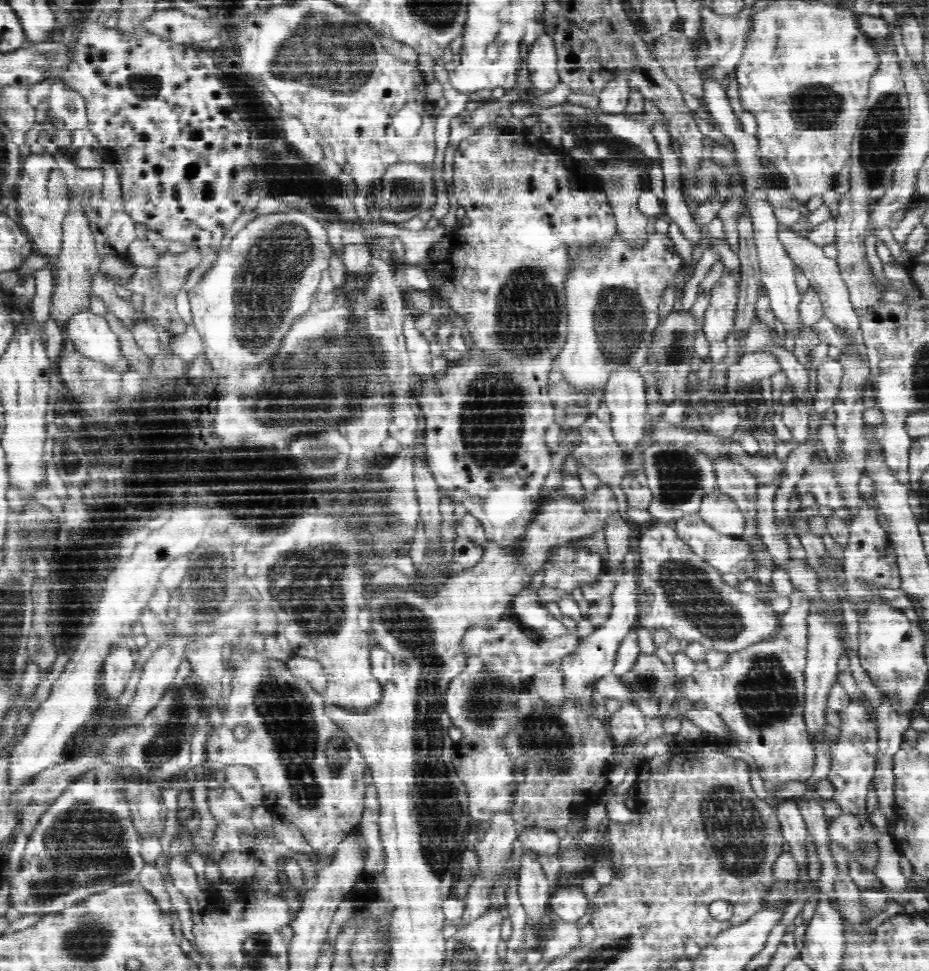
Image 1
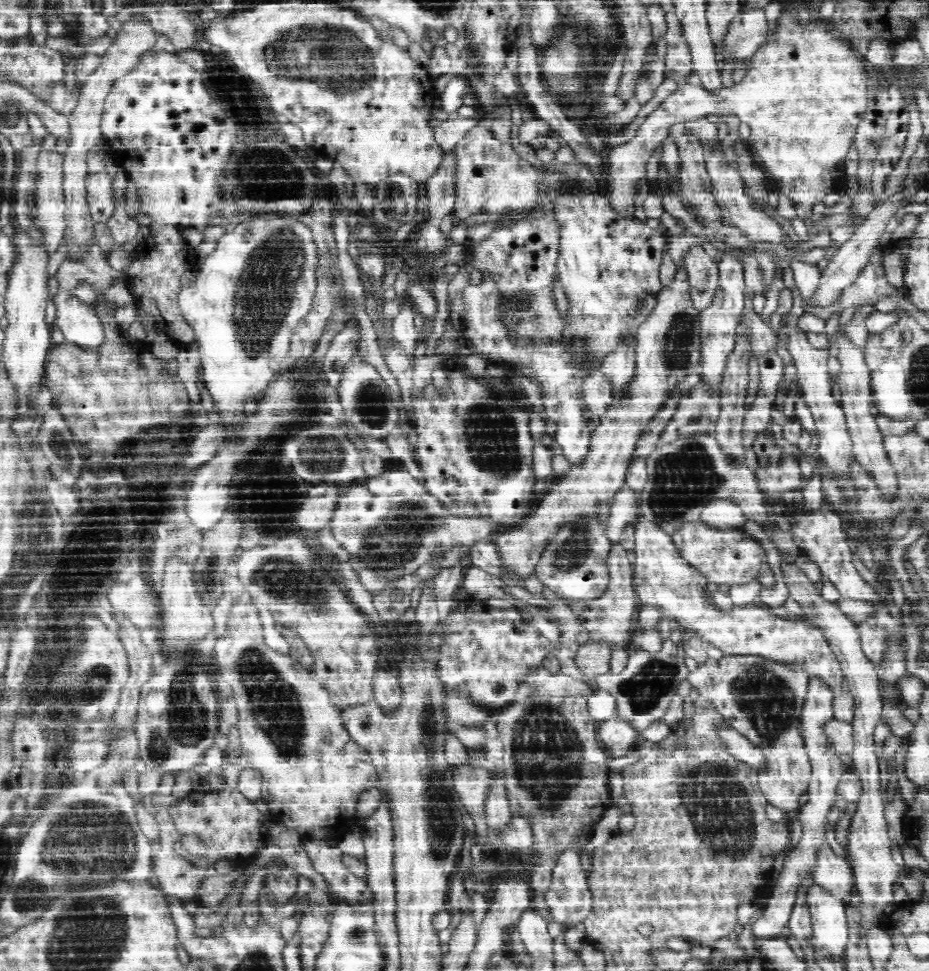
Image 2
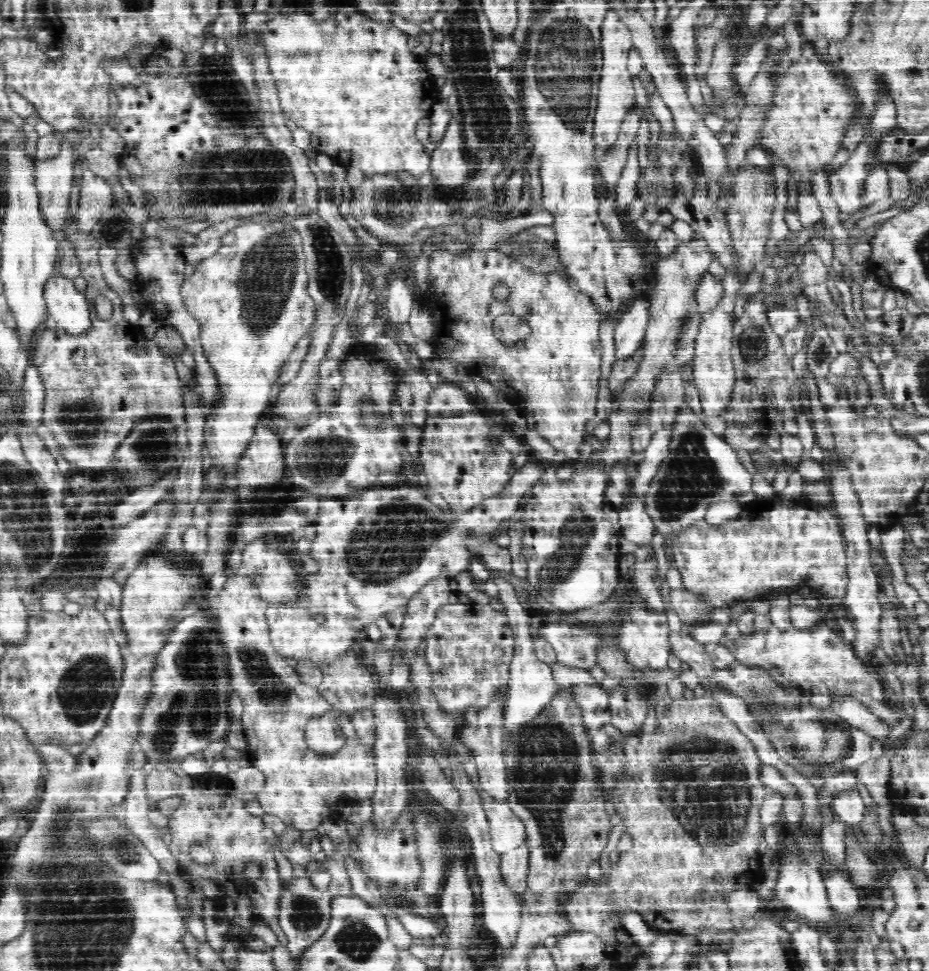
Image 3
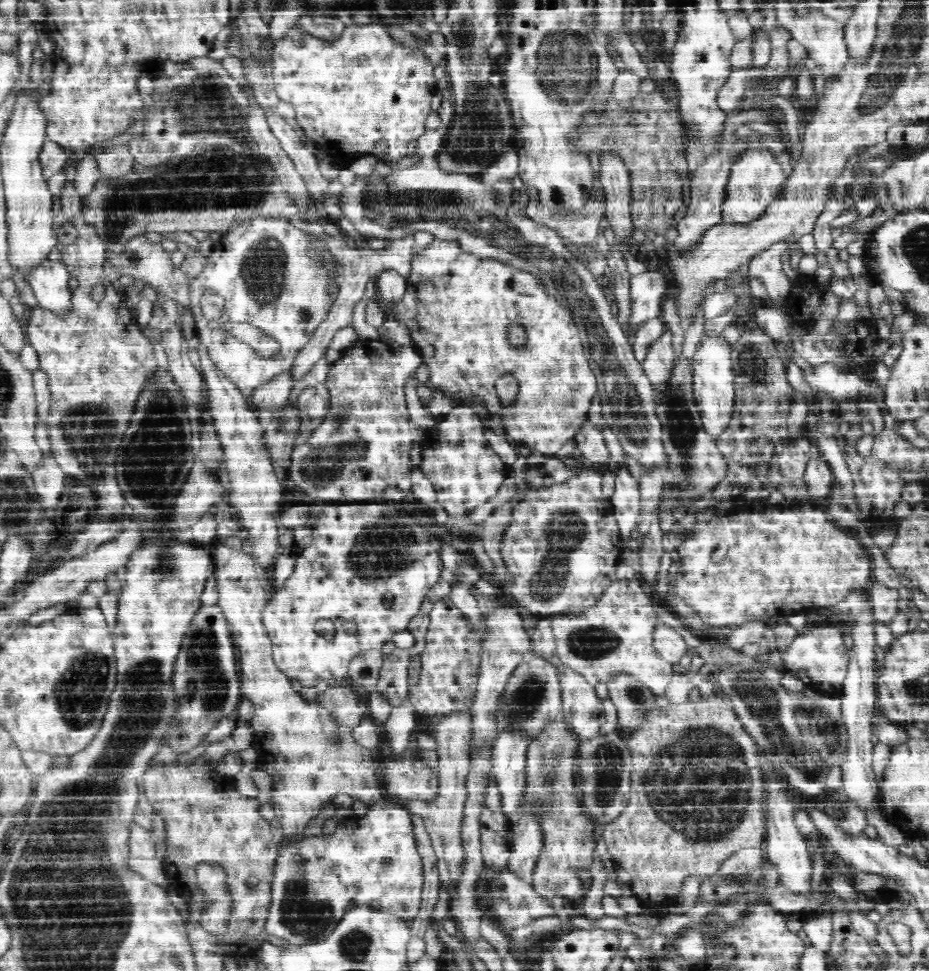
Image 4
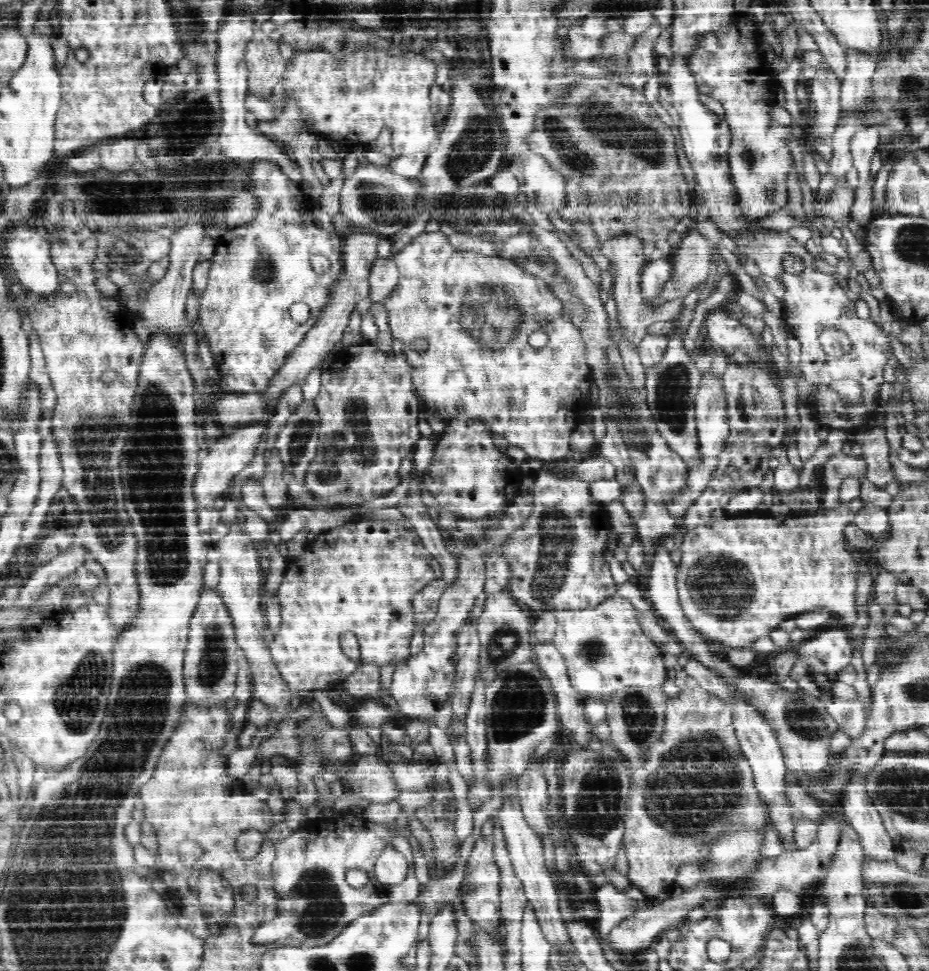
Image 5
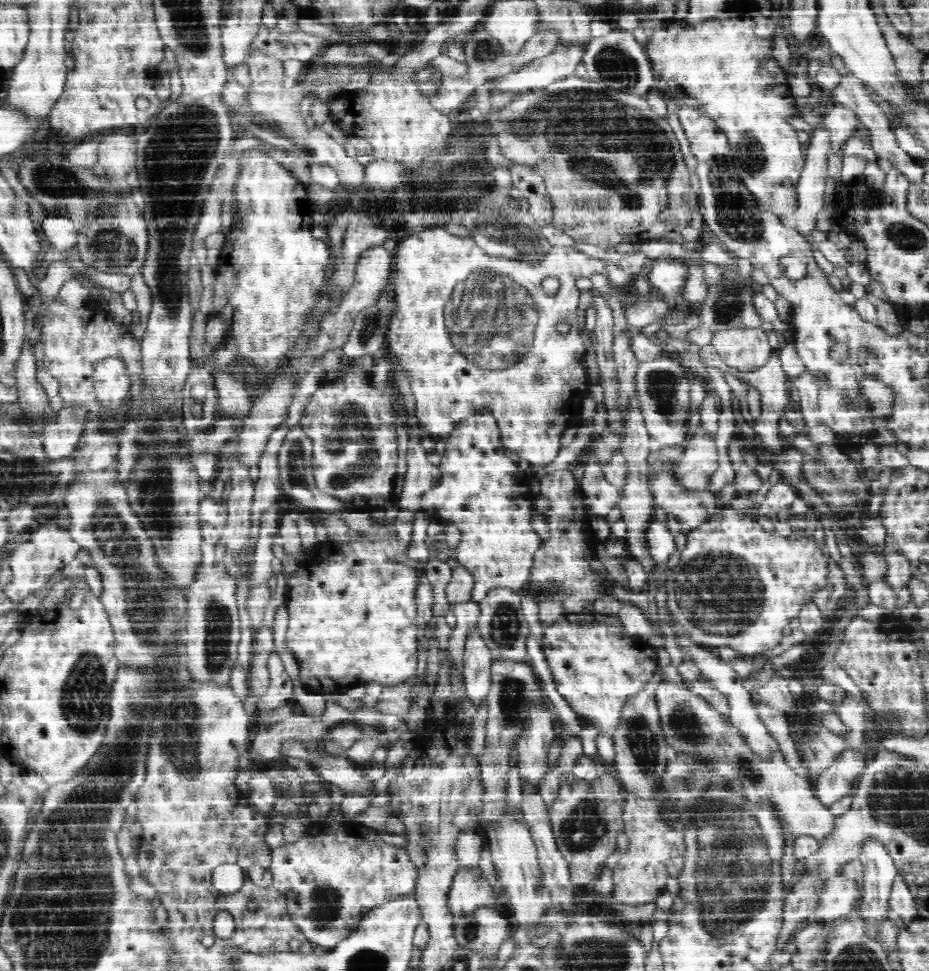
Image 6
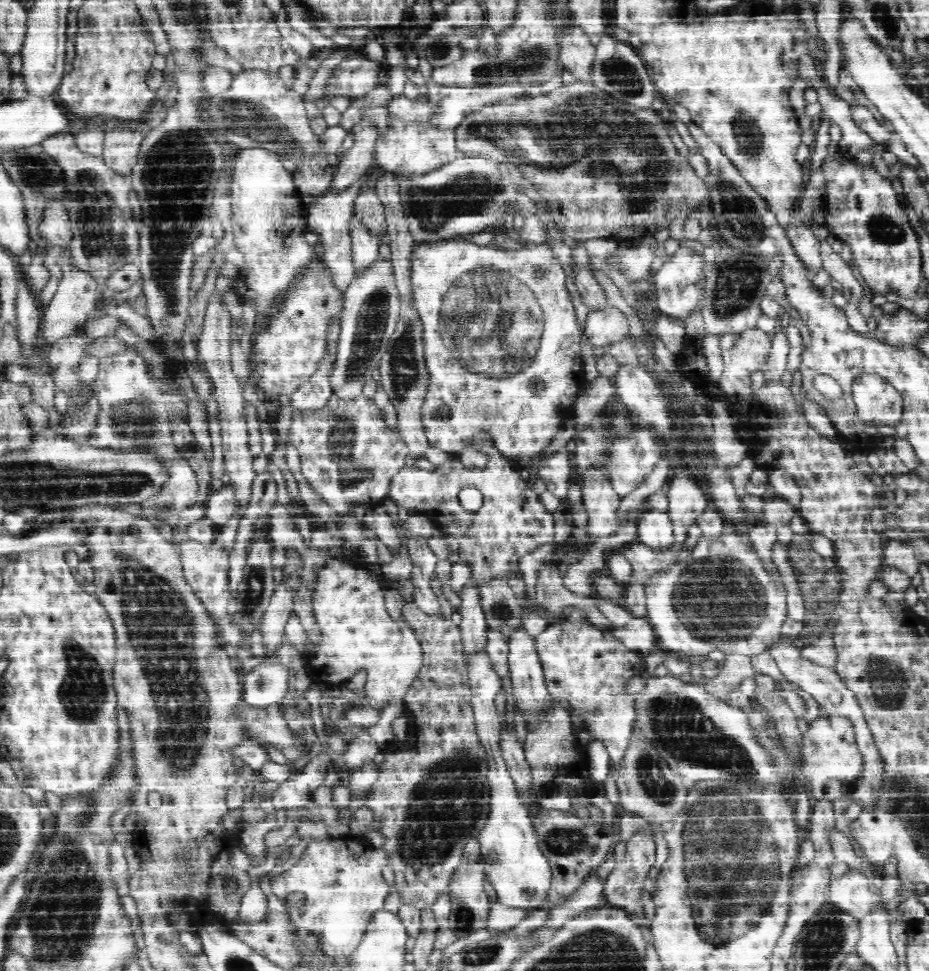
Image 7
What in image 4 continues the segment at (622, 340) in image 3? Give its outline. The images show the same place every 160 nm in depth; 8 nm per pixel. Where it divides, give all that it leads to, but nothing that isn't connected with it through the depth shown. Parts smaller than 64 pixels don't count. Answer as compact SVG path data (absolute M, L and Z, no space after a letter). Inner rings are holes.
M646 271L633 276L630 284L631 306L629 307L625 335L629 341L638 334L642 324L661 318L662 300L665 295L665 279L656 271Z

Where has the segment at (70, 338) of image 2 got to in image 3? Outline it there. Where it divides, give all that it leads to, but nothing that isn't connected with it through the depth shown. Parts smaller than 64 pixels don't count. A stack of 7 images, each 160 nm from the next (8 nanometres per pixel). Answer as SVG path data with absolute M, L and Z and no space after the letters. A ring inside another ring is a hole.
M54 275L46 284L46 303L59 330L75 338L92 334L94 323L89 315L88 300L76 290L72 280Z

